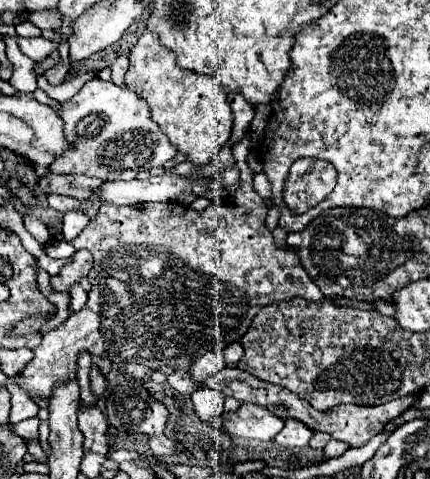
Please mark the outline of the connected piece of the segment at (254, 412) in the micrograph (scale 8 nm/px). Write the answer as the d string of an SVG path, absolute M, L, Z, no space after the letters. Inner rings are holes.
M242 403L236 411L220 411L214 423L230 435L260 441L270 441L284 425L280 417L256 403Z

